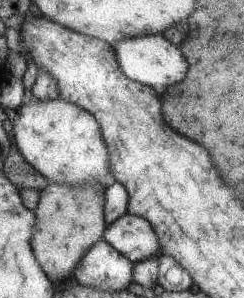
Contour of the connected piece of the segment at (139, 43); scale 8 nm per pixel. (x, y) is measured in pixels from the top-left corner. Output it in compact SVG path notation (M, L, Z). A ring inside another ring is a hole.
M157 33L157 35L121 38L121 41L113 41L109 45L113 47L117 63L119 63L119 67L121 67L125 76L145 86L153 87L153 90L161 96L171 85L181 83L189 73L189 65L185 61L183 53L181 53L181 47L173 41L169 41L164 34Z

